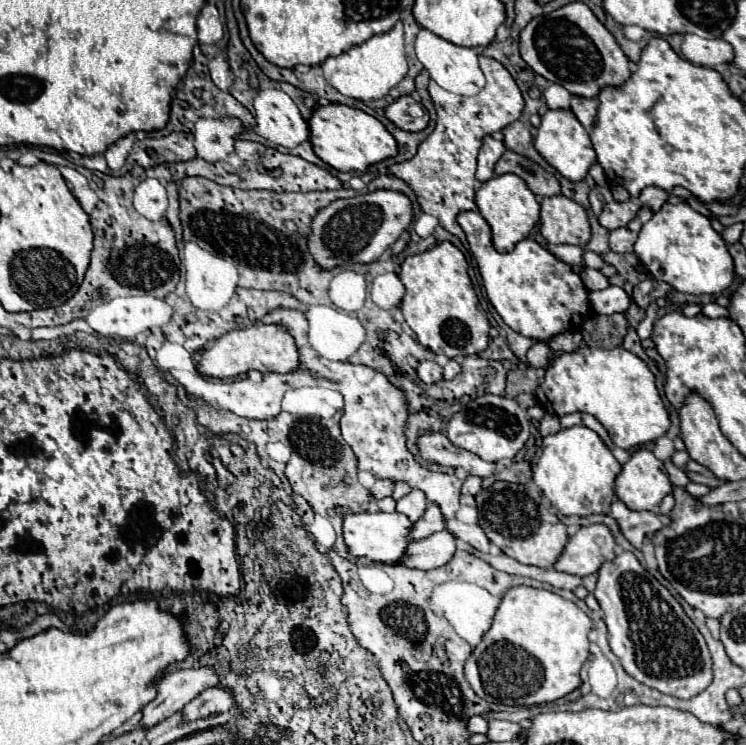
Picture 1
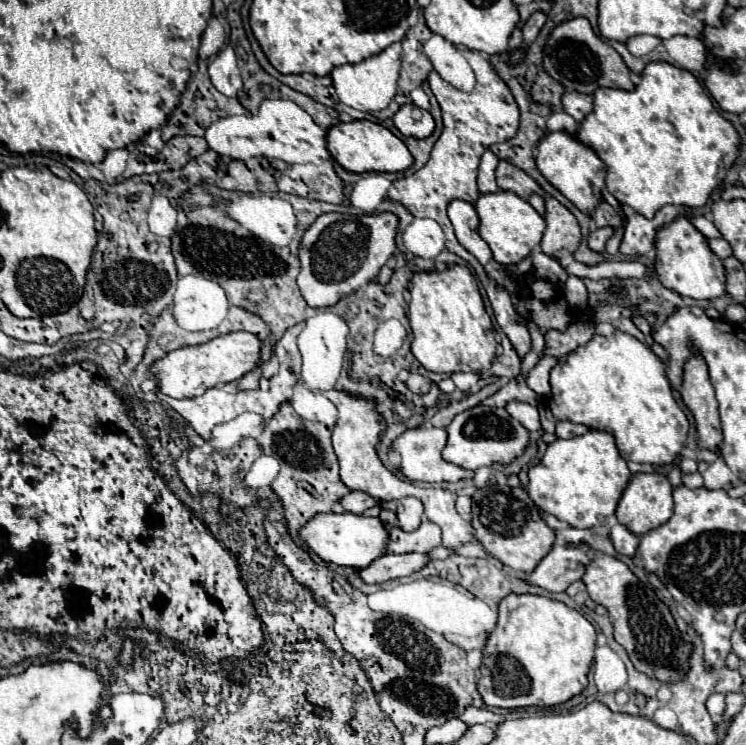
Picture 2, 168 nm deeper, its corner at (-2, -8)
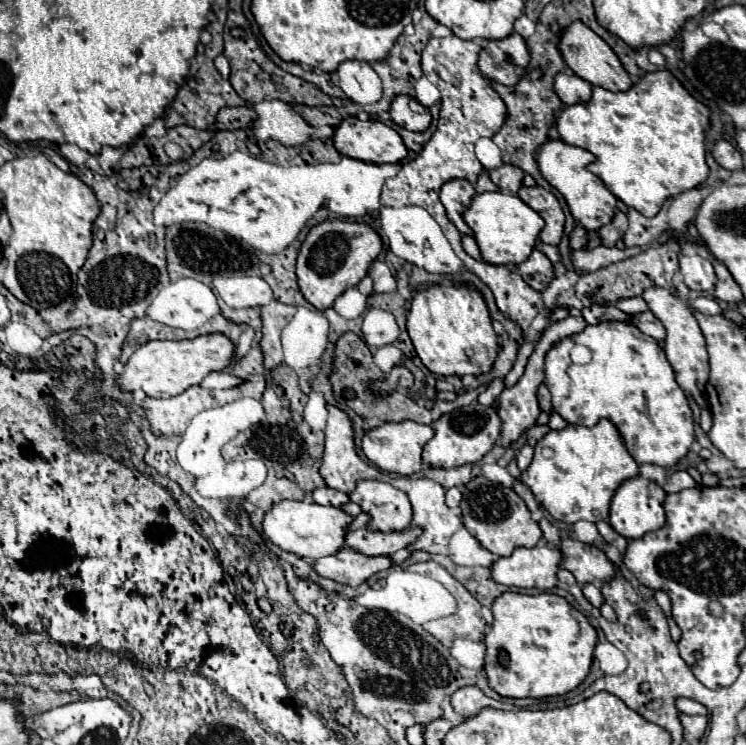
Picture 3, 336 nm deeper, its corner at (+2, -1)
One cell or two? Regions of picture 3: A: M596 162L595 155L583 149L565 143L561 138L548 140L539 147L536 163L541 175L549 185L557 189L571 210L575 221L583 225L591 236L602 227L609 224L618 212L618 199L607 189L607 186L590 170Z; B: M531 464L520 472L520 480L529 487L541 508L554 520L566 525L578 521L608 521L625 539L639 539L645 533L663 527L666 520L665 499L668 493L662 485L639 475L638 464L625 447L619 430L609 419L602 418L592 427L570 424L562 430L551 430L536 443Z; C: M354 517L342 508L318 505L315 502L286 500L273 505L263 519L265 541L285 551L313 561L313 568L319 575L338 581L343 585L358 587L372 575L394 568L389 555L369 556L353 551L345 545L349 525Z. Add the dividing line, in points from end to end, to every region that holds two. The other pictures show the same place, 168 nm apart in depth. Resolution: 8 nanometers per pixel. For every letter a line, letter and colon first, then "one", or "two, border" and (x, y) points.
A: one
B: two, border (638, 475), (627, 478), (614, 491), (609, 503), (608, 520)
C: two, border (345, 547), (334, 554), (320, 556), (313, 561)

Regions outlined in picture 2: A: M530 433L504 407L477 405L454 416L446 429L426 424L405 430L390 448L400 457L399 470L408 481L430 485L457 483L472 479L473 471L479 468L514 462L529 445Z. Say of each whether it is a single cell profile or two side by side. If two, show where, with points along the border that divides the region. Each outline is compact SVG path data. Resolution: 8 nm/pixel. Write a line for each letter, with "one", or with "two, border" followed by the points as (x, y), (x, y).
A: two, border (446, 429), (447, 436), (441, 450), (441, 456), (446, 461), (472, 471)

